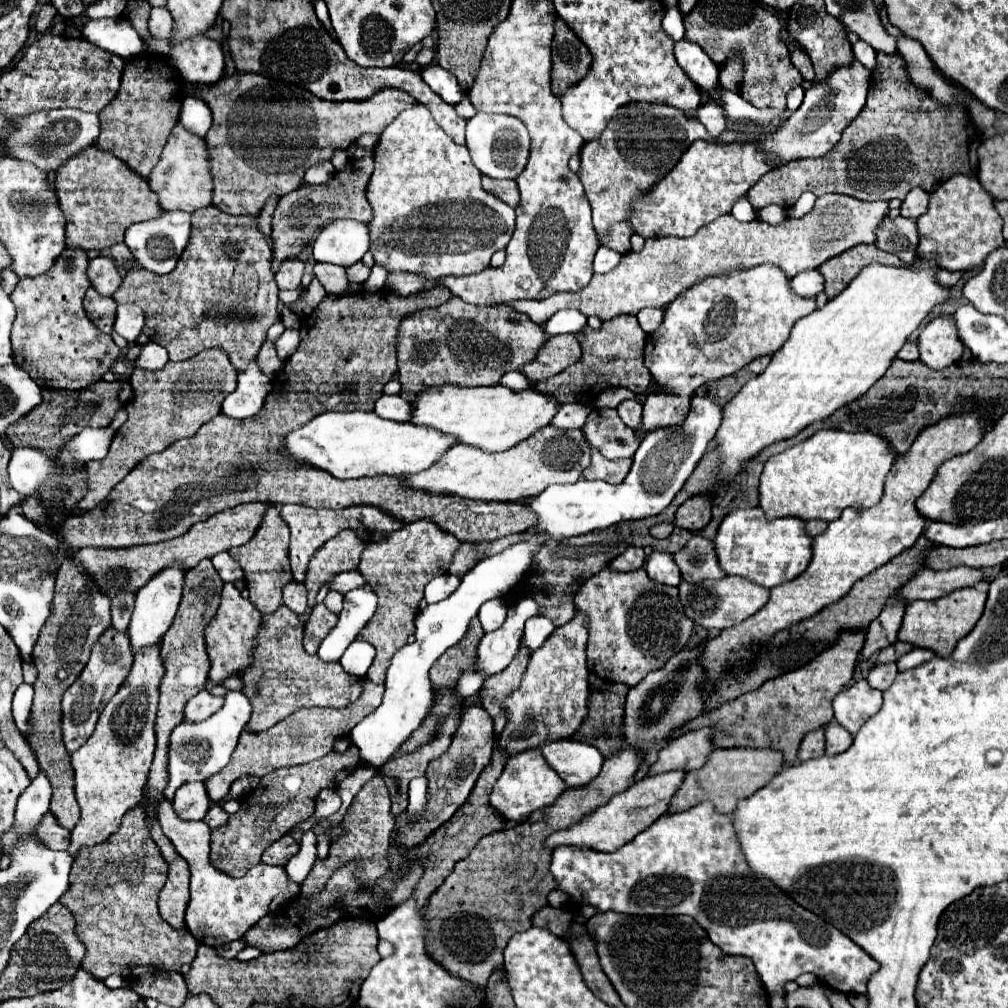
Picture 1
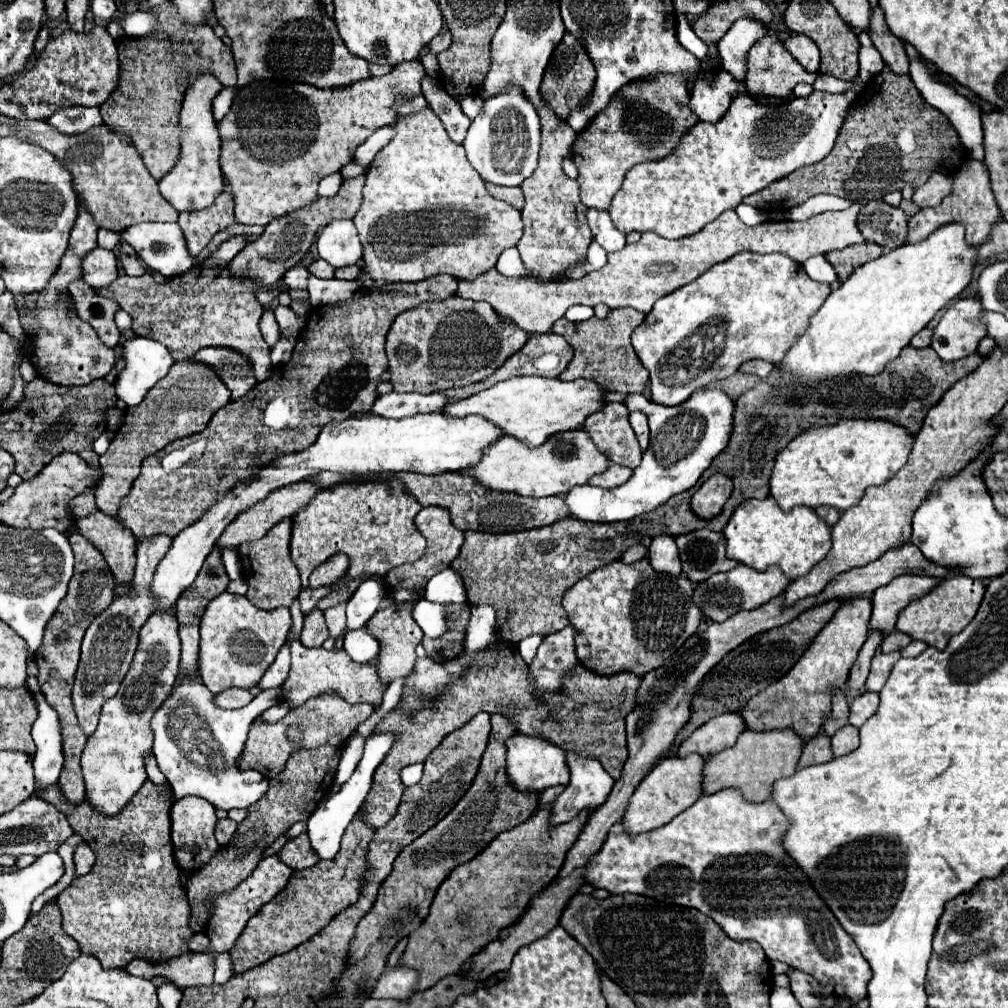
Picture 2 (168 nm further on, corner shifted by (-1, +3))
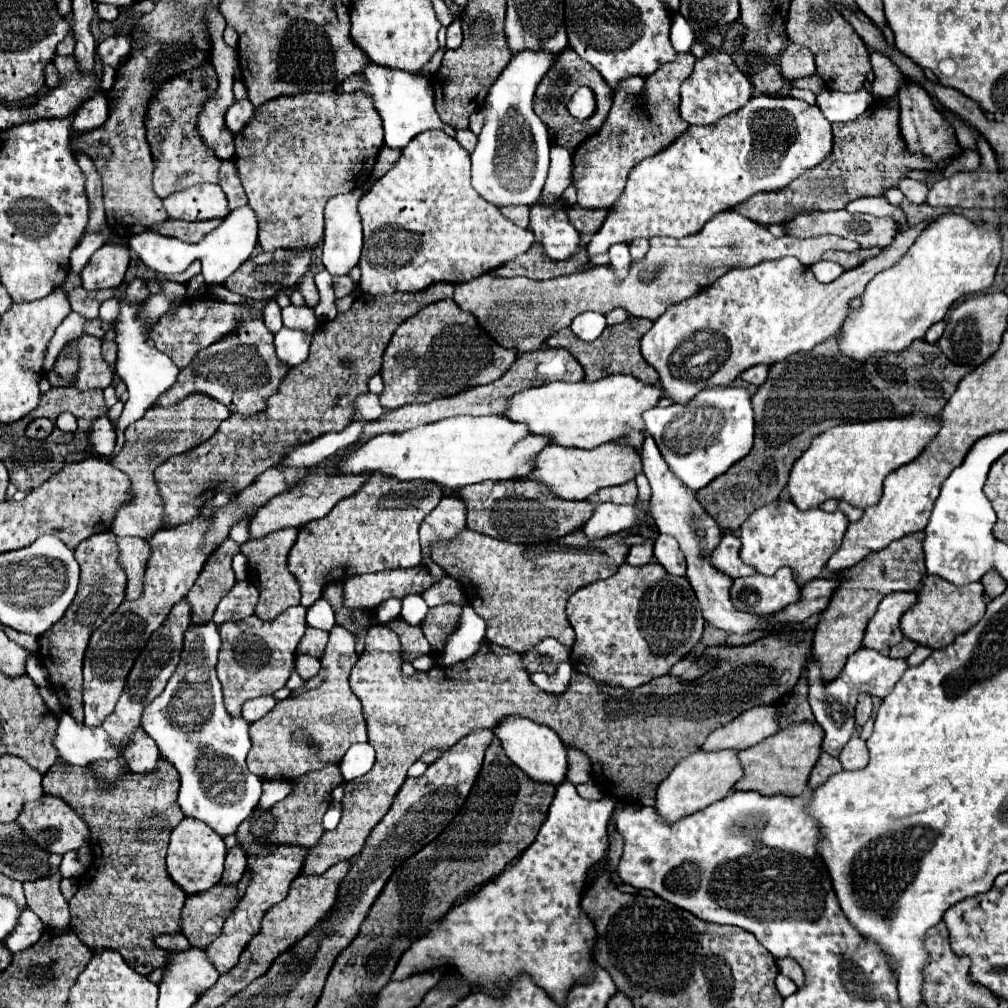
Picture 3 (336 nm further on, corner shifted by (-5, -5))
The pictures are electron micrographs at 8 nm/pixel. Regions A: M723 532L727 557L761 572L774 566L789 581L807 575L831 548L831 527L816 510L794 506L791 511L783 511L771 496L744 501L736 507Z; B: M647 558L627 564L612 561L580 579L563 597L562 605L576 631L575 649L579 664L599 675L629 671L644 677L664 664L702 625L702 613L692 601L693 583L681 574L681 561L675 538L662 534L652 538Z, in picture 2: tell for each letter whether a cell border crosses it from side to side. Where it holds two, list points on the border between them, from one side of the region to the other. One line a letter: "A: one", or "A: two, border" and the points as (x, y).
A: one
B: two, border (647, 558), (649, 564), (656, 571), (673, 575), (681, 574)

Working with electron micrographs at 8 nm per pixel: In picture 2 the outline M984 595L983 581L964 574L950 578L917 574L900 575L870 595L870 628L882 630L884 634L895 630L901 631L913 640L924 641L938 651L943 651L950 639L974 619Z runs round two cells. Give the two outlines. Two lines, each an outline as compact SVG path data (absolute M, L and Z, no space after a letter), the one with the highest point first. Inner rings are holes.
M904 574L896 577L888 585L876 589L873 595L870 595L872 602L872 614L870 618L870 628L882 630L884 634L895 631L895 626L902 609L915 599L920 599L930 593L931 589L935 589L940 585L944 578L930 577L929 575Z
M964 574L944 578L944 581L935 589L931 589L930 593L915 599L902 609L895 630L908 634L913 640L924 641L938 651L943 651L950 639L974 619L984 595L985 584L981 579L972 579Z

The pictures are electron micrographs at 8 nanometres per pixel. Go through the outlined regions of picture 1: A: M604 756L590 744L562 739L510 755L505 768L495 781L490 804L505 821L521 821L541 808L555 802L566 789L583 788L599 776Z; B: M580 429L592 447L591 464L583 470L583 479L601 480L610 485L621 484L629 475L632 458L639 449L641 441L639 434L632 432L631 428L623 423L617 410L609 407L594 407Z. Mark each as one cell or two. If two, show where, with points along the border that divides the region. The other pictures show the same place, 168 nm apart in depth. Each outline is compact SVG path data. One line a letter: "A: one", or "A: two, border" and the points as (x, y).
A: two, border (540, 747), (542, 756), (564, 781), (567, 788)
B: two, border (592, 448), (594, 447), (608, 459), (631, 459)

